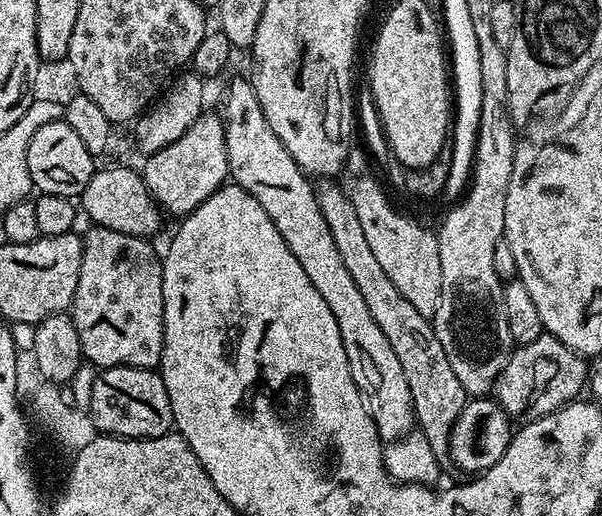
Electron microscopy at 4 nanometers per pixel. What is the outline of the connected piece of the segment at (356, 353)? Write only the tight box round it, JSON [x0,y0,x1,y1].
[221,78,416,444]

